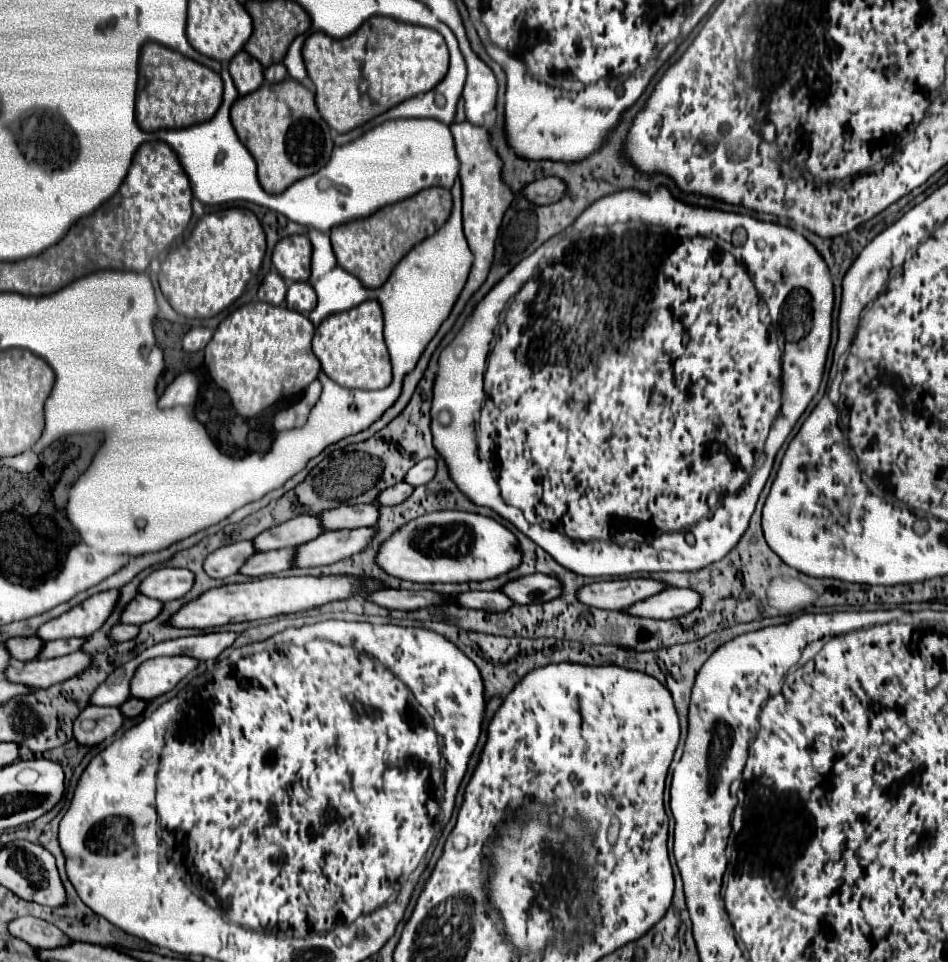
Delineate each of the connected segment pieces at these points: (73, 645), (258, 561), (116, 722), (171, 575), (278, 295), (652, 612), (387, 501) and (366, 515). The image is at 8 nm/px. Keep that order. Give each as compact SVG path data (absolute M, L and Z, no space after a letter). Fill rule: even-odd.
M60 639L60 641L46 641L46 645L42 645L42 653L38 653L38 657L62 657L68 653L74 653L82 647L84 639Z
M282 549L282 551L266 551L266 553L254 553L254 557L246 559L246 565L238 573L246 577L262 577L262 575L274 575L284 569L290 569L294 549Z
M88 705L74 721L74 739L80 745L98 745L106 737L114 735L122 725L124 717L118 707L96 707Z
M160 567L142 579L138 593L146 597L154 597L158 601L172 601L190 591L194 583L194 575L188 569Z
M268 273L264 277L264 281L260 283L258 289L258 297L260 301L266 301L270 305L282 305L286 299L286 283L278 273Z
M668 587L646 601L638 601L638 605L630 605L630 609L622 609L622 613L648 619L676 619L696 609L698 603L700 595L696 591Z
M402 481L402 483L398 483L398 485L394 485L394 487L388 487L388 489L384 489L382 493L378 493L376 505L378 505L378 507L384 507L384 505L398 505L398 503L402 503L412 491L414 491L414 487Z
M340 505L336 509L326 509L326 511L318 513L316 517L322 517L322 525L326 525L328 531L370 527L378 519L378 507L374 507L374 505Z

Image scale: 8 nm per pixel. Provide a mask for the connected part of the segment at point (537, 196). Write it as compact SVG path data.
M544 177L538 181L532 181L522 189L522 197L534 205L550 205L556 203L566 191L564 181L558 181L556 177Z

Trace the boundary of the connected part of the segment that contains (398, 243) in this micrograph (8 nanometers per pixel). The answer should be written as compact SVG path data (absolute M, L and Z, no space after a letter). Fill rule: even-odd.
M442 187L422 189L420 193L404 201L380 207L368 217L332 227L330 231L332 249L336 253L340 267L352 273L354 277L358 277L364 287L370 287L370 289L382 287L390 271L394 269L394 265L416 243L434 235L444 225L446 217L450 215L450 209L452 209L452 195L448 189L442 189Z

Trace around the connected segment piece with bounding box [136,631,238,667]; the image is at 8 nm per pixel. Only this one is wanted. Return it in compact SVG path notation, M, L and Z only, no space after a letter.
M218 631L218 633L204 633L204 635L194 635L194 637L180 637L174 641L162 641L162 643L152 645L144 653L140 653L136 657L136 667L142 661L160 657L160 655L188 655L198 661L216 659L226 647L230 647L234 643L236 637L238 637L236 633Z

